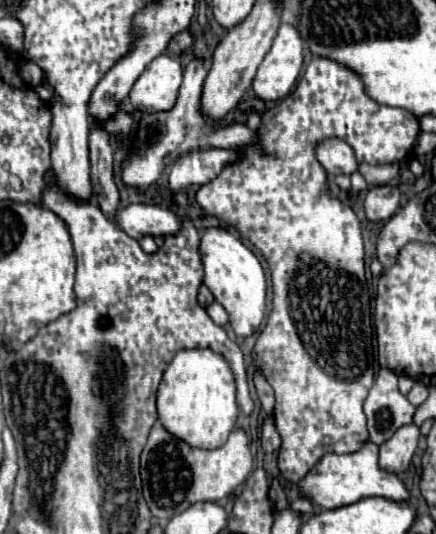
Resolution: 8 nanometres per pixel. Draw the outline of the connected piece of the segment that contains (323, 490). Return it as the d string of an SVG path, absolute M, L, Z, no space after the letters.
M367 442L361 450L353 454L341 454L341 456L327 454L313 468L313 472L309 472L309 476L305 476L305 480L299 482L299 492L309 500L313 500L313 504L321 506L323 510L347 506L369 496L381 496L393 502L407 502L409 490L405 488L403 480L399 478L399 474L383 470L377 462L377 454L379 454L379 446L373 442Z

